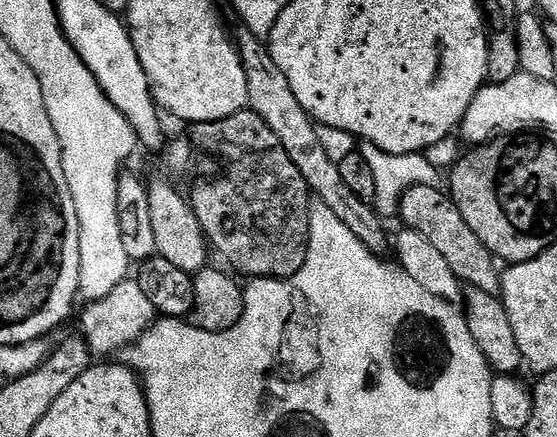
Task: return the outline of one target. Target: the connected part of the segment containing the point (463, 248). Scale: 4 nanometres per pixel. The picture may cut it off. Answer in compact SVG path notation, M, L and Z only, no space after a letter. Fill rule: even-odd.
M415 186L407 190L400 201L398 218L404 221L407 229L416 230L430 240L431 246L446 259L446 264L450 264L450 272L454 272L454 276L465 287L482 288L482 292L495 295L501 293L502 274L499 269L496 271L497 259L492 257L486 244L474 236L470 224L462 220L462 212L458 212L451 197L440 186Z

